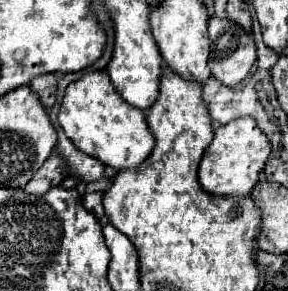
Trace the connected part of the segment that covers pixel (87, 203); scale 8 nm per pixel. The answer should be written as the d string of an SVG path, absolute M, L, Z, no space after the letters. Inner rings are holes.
M86 193L82 197L82 205L90 211L96 213L96 217L104 215L104 207L102 207L102 193Z

